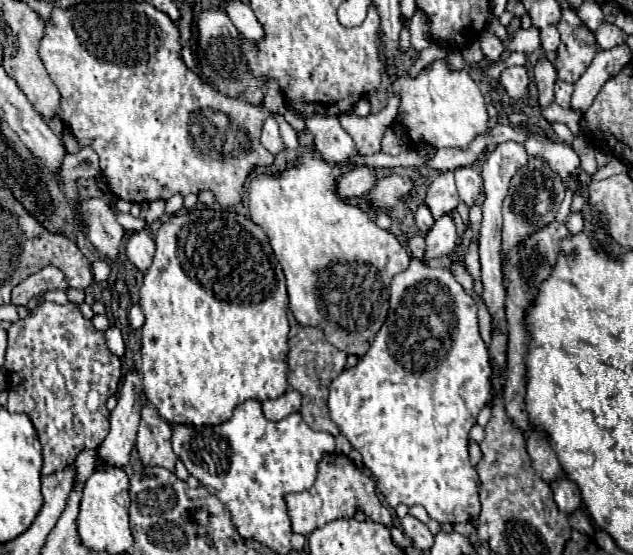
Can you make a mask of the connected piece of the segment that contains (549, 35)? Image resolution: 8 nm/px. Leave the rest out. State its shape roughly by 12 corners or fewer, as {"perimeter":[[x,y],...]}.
{"perimeter":[[554,25],[540,31],[544,51],[556,51],[560,35]]}

